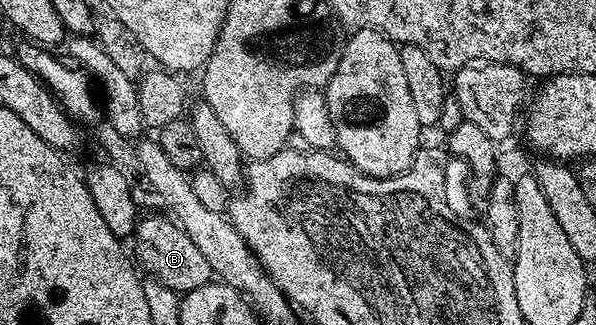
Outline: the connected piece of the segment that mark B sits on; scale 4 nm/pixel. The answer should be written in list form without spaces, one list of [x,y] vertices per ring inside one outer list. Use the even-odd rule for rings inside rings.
[[[151,216],[138,219],[133,233],[136,254],[134,257],[144,271],[148,270],[147,274],[152,279],[166,286],[167,289],[174,290],[179,296],[187,294],[193,288],[201,288],[205,283],[212,281],[213,275],[209,268],[209,260],[205,260],[205,255],[199,251],[197,244],[193,244],[189,236],[185,236],[185,232],[174,220],[167,216],[147,217]]]

